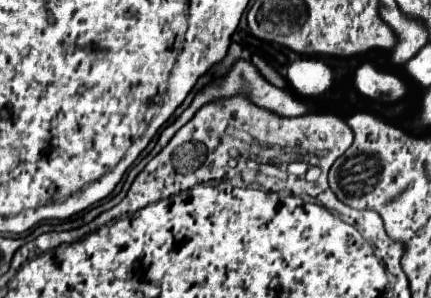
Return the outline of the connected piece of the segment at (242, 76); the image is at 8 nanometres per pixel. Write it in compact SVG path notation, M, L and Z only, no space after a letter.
M238 61L238 63L234 63L234 67L230 69L228 77L224 77L224 79L220 79L220 81L216 81L216 83L208 85L204 91L200 91L200 93L194 97L192 105L190 105L190 107L188 107L188 109L186 109L186 111L184 111L184 113L182 113L180 117L172 123L172 125L168 125L168 127L160 133L160 139L158 139L158 143L153 150L144 159L138 162L136 166L129 170L126 181L124 182L119 194L86 211L83 216L84 222L88 223L92 221L102 212L107 211L120 203L120 201L122 201L122 199L127 195L127 192L134 179L138 176L138 173L144 169L148 162L152 160L163 149L163 147L168 145L168 141L174 137L174 133L176 133L178 129L182 129L182 127L184 127L192 117L194 117L194 113L196 113L204 103L212 103L212 101L220 101L220 99L228 99L228 97L236 97L236 95L246 95L246 97L248 97L252 103L256 103L260 109L266 109L266 111L270 111L270 113L274 113L274 115L278 115L278 117L298 117L298 115L304 115L304 113L308 113L308 111L310 111L310 105L308 105L304 99L296 97L294 93L290 93L290 91L286 91L286 89L278 89L278 87L274 87L274 85L266 83L266 79L258 73L258 69L256 69L250 61Z

